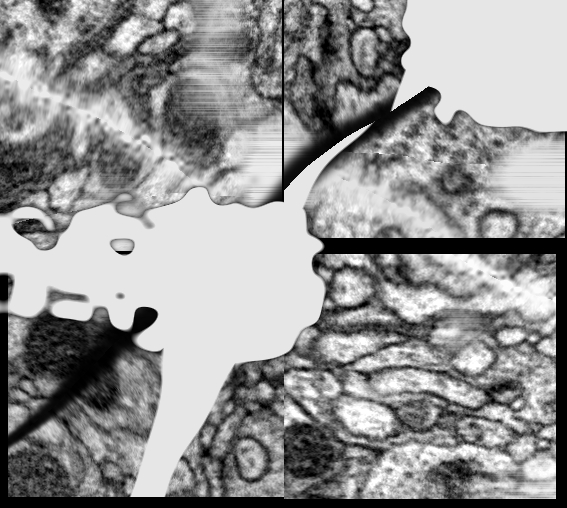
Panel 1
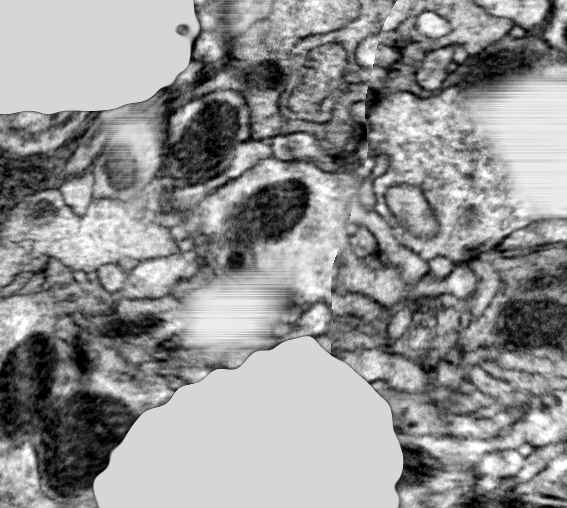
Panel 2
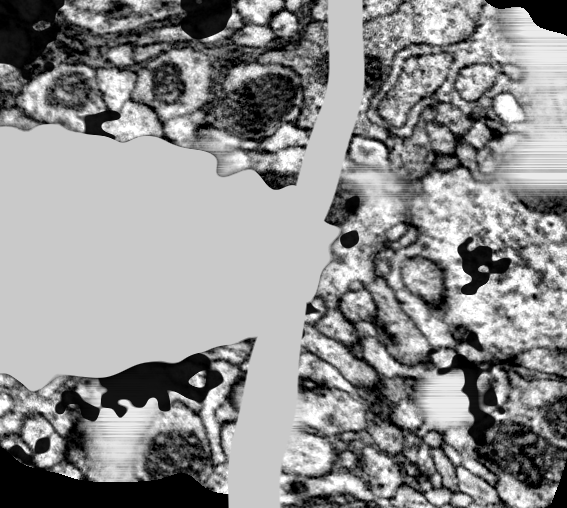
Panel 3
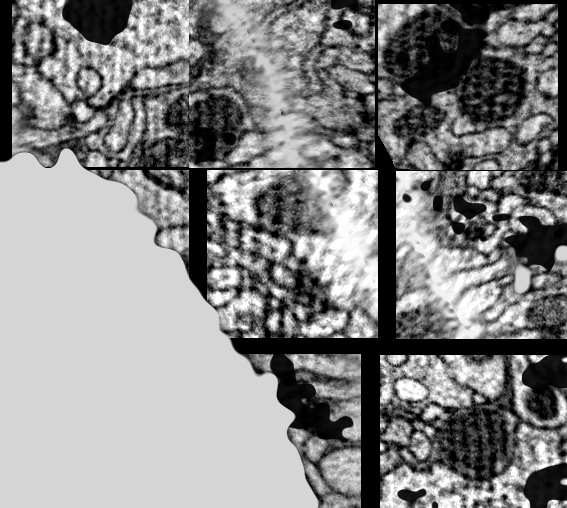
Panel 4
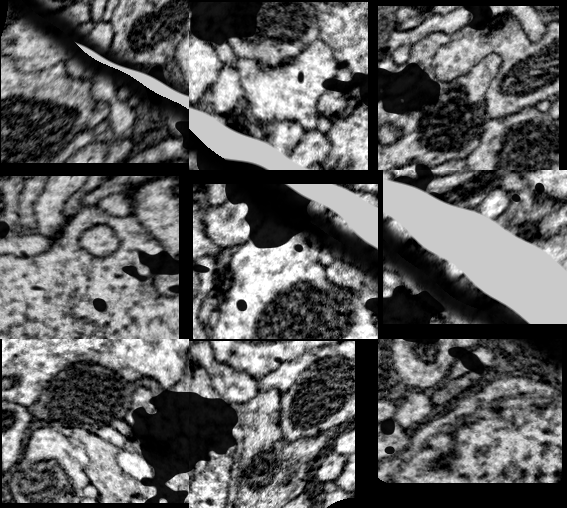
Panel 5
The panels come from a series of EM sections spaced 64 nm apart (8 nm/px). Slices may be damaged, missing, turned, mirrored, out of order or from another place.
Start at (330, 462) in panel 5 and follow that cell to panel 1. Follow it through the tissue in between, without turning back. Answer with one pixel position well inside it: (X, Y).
(181, 17)

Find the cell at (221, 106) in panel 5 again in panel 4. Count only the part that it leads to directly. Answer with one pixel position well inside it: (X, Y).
(319, 445)

